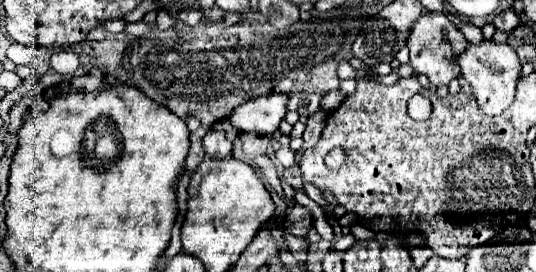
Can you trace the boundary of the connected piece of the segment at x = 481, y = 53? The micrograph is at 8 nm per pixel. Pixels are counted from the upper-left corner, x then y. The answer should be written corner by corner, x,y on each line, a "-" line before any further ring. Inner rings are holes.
482,40
480,44
468,42
468,48
456,58
460,66
460,76
468,80
472,86
472,94
478,100
478,106
484,114
496,116
502,114
514,100
514,88
520,76
520,60
516,56
516,50
510,44
494,42
494,40

